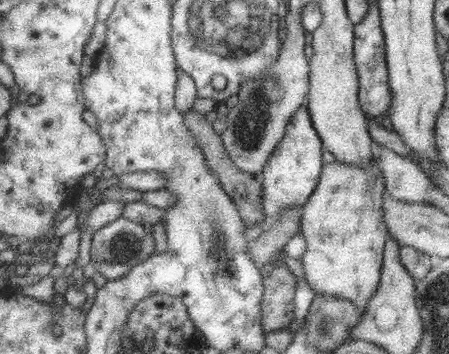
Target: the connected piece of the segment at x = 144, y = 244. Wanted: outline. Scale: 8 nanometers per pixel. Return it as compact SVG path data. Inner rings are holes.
M124 216L93 233L91 262L110 261L120 264L140 264L156 252L156 240L140 224Z

